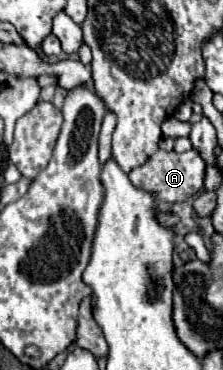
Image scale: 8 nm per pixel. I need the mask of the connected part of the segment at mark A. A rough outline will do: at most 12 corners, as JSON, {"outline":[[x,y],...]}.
{"outline":[[157,150],[133,168],[131,184],[161,204],[203,190],[197,150]]}

